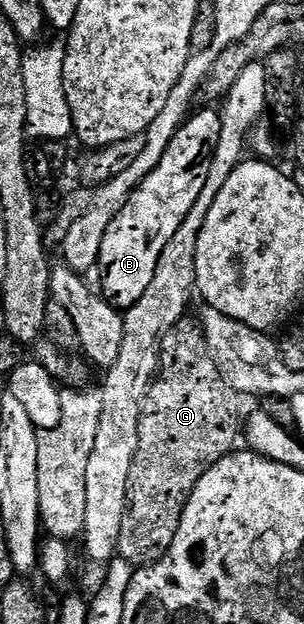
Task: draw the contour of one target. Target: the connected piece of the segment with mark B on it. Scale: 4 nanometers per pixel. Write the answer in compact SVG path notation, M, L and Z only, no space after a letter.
M207 107L211 109L203 109L192 112L184 121L182 127L177 131L177 135L173 135L173 143L169 143L169 147L165 151L165 155L161 155L161 163L157 163L157 167L153 167L153 171L147 176L147 178L139 184L129 195L128 201L125 203L125 207L120 211L112 221L112 225L105 233L104 241L100 243L100 255L97 266L97 274L99 273L99 281L103 284L101 288L101 295L114 309L120 311L126 311L133 307L133 303L137 303L137 299L141 299L141 295L145 295L145 291L149 287L149 283L153 283L153 275L157 271L157 263L161 259L161 251L165 251L165 243L169 243L169 239L173 239L173 235L177 235L177 227L181 227L181 223L185 223L185 219L189 215L189 211L193 211L193 203L197 203L197 195L201 195L201 191L205 187L205 179L209 175L211 170L211 160L213 155L217 151L217 143L221 139L221 113L218 108Z

